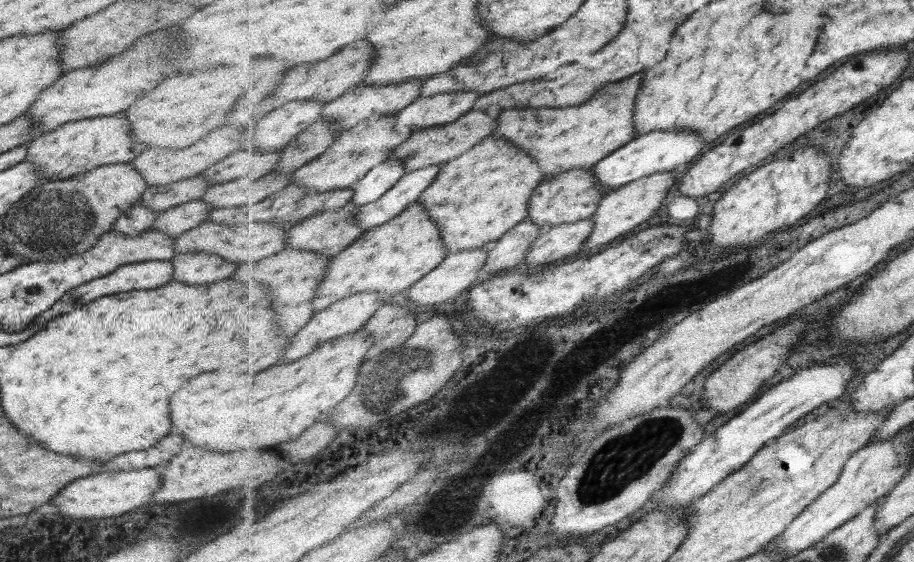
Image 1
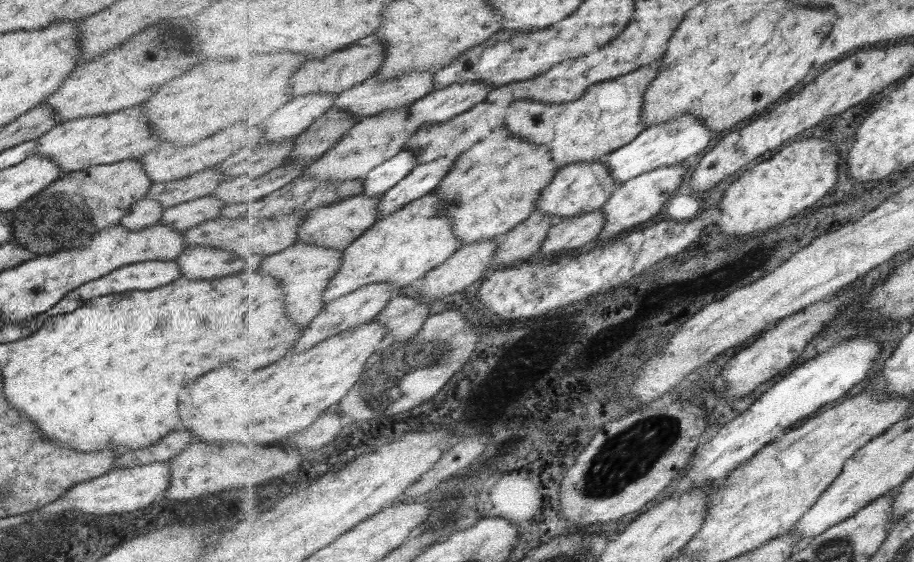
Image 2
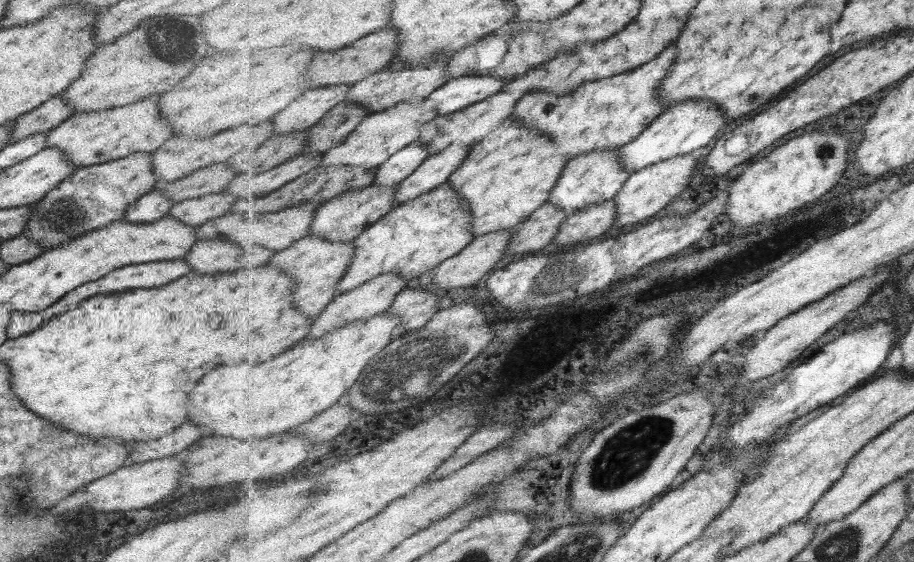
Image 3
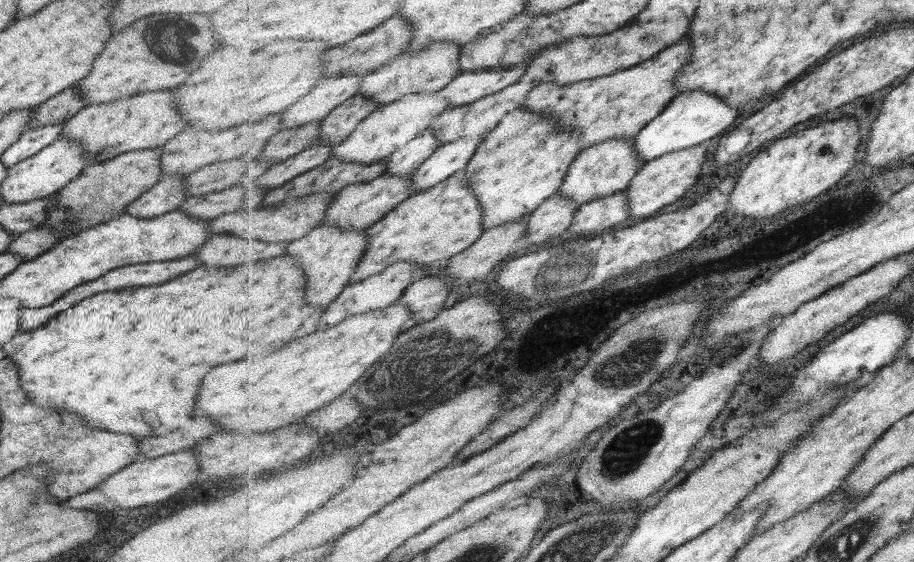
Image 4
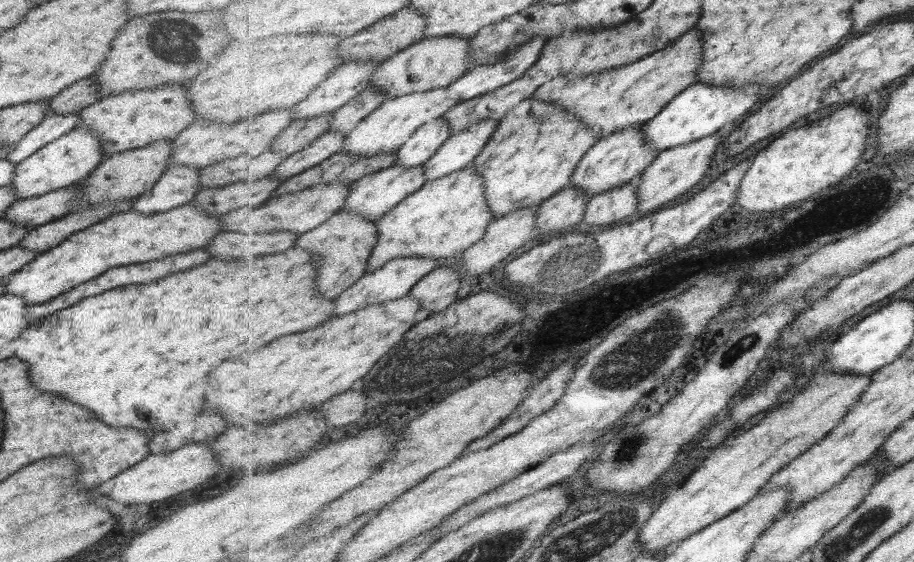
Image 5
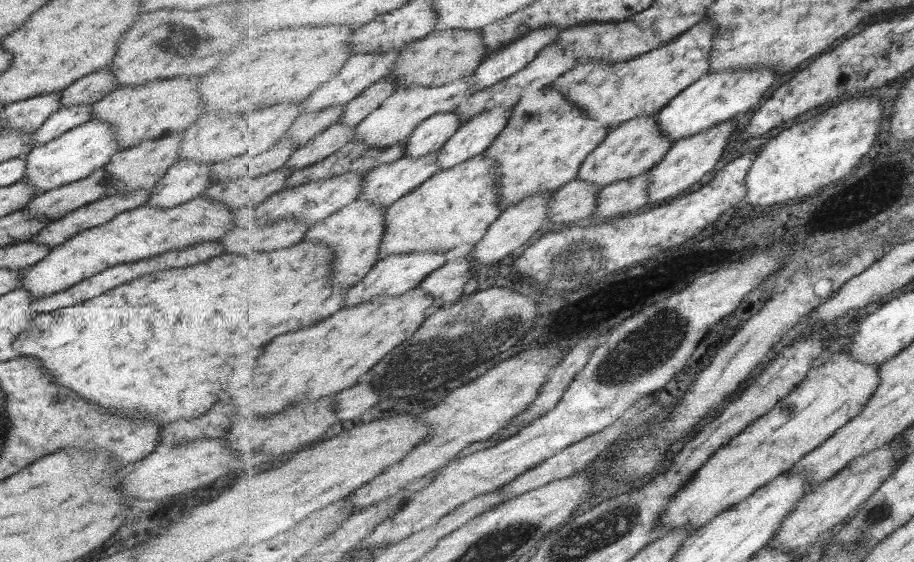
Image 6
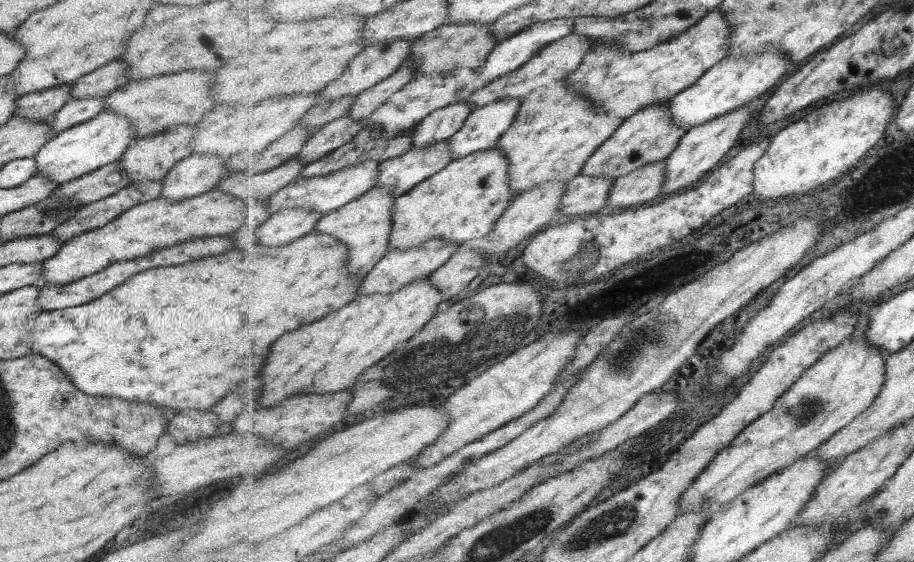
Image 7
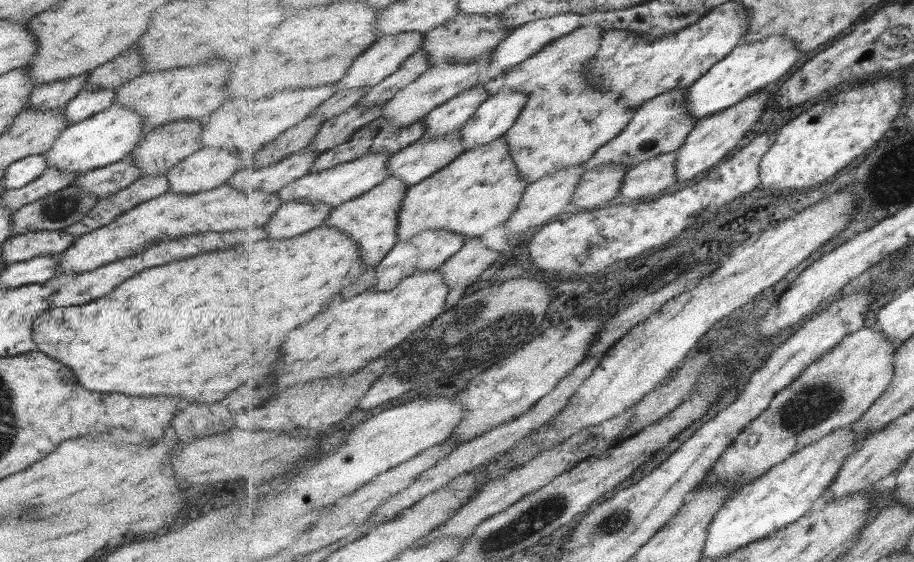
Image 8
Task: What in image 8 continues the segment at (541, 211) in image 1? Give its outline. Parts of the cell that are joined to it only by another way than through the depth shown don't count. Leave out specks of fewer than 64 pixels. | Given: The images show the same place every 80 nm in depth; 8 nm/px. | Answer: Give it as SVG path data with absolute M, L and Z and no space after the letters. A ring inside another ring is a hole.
M675 88L667 94L661 94L649 102L645 102L636 110L630 124L623 128L621 134L607 145L599 148L595 156L586 162L586 170L609 163L617 163L631 168L658 154L677 151L683 147L686 139L691 135L691 131L698 124L698 120L685 108L687 92L688 90L685 88Z

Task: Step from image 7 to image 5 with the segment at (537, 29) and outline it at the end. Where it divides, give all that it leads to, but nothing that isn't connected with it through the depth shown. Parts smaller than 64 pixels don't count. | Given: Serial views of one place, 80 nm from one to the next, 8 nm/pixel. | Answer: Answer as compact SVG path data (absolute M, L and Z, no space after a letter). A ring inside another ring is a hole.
M535 37L526 42L521 49L515 49L508 57L495 65L473 66L459 81L453 82L449 88L461 98L461 101L479 98L497 88L507 86L527 74L527 70L539 58L547 43L545 37Z

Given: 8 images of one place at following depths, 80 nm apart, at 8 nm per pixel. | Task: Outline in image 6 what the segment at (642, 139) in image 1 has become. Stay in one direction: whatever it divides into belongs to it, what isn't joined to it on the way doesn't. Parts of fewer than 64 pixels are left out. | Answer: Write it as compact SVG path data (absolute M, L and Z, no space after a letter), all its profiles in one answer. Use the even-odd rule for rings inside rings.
M767 68L706 73L694 85L683 90L683 93L679 94L670 105L657 113L658 121L662 126L661 130L669 138L669 142L675 144L703 130L711 130L712 126L717 126L720 122L735 120L736 116L747 112L757 102L761 102L763 94L775 84L775 80L777 80L775 74Z

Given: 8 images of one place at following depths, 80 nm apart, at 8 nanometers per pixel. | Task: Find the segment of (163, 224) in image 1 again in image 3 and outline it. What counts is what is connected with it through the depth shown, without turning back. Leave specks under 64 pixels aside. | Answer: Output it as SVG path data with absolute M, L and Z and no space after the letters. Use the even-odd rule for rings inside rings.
M221 191L217 194L203 195L197 198L177 202L169 209L167 215L192 227L198 227L212 218L229 213L238 198Z

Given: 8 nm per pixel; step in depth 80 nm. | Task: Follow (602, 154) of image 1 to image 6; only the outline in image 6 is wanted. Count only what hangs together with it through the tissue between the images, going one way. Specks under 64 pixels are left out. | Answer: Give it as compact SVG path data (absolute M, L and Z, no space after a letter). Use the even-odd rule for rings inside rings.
M706 17L681 37L631 60L579 63L576 68L565 72L550 88L561 92L579 110L611 129L641 115L655 115L670 105L683 90L709 73L715 30L717 28L713 19Z

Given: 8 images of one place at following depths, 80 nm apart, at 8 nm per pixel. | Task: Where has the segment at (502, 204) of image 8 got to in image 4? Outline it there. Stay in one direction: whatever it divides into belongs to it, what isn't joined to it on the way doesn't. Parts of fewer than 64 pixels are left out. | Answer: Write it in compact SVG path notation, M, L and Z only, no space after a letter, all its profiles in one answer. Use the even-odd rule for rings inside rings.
M462 173L450 176L438 185L413 193L381 221L369 227L366 231L368 249L349 285L379 274L399 261L428 268L437 260L449 261L474 245L485 230L482 204L470 186L472 184Z

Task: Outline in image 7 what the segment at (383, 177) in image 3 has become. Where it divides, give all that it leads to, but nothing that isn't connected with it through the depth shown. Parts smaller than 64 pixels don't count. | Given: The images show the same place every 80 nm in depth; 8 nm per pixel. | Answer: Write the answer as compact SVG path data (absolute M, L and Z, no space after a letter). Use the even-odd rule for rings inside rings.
M457 102L426 116L413 132L414 148L430 147L438 142L450 140L461 130L464 122L474 111L469 102Z

